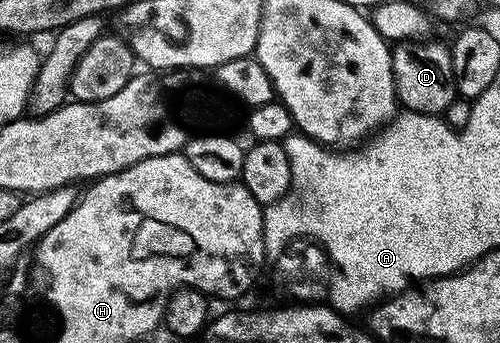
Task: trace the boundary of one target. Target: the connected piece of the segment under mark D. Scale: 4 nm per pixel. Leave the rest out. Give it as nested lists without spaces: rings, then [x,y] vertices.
[[[433,39],[405,40],[392,49],[392,70],[399,104],[410,113],[442,115],[456,101],[456,80],[452,70],[452,51]]]

